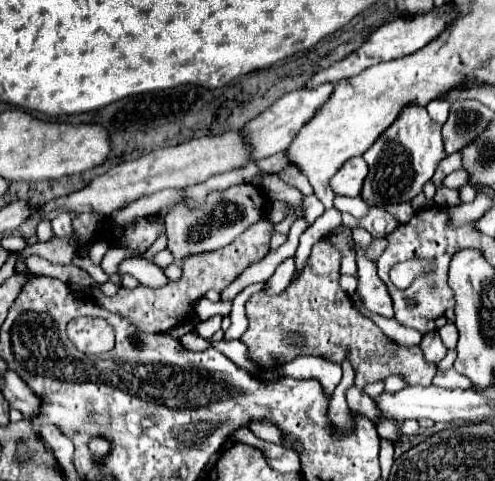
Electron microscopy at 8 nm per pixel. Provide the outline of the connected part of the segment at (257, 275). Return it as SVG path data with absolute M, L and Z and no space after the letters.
M303 220L293 222L293 226L291 226L291 230L289 230L289 236L287 236L287 242L285 242L281 248L277 248L275 252L267 254L263 260L251 264L235 282L231 282L231 284L223 290L221 300L223 300L223 302L231 302L245 286L249 286L249 284L253 284L253 282L267 282L267 278L275 272L275 268L277 268L285 258L289 258L289 256L295 254L297 244L299 244L299 236L303 234L305 228L307 228L307 224L305 224Z

